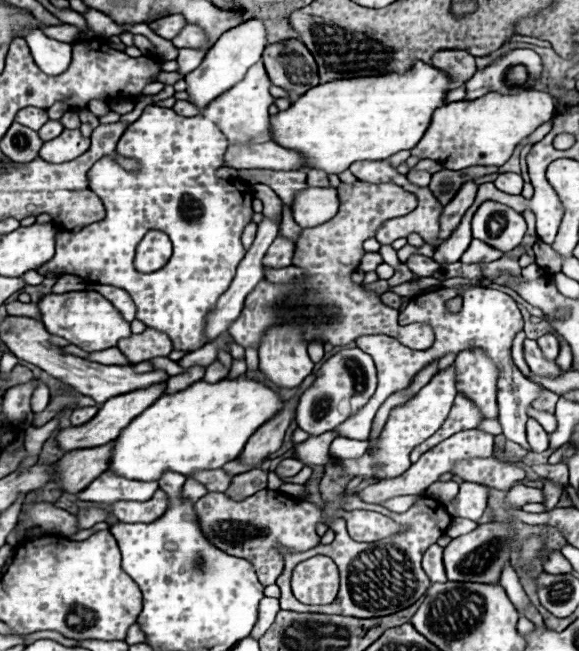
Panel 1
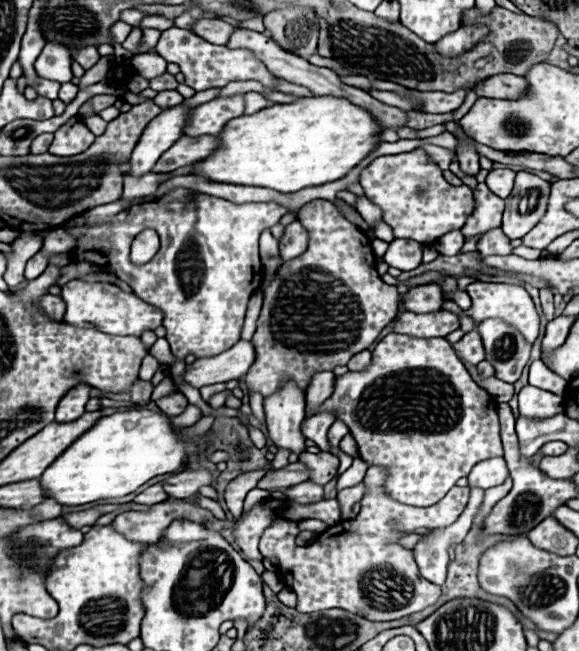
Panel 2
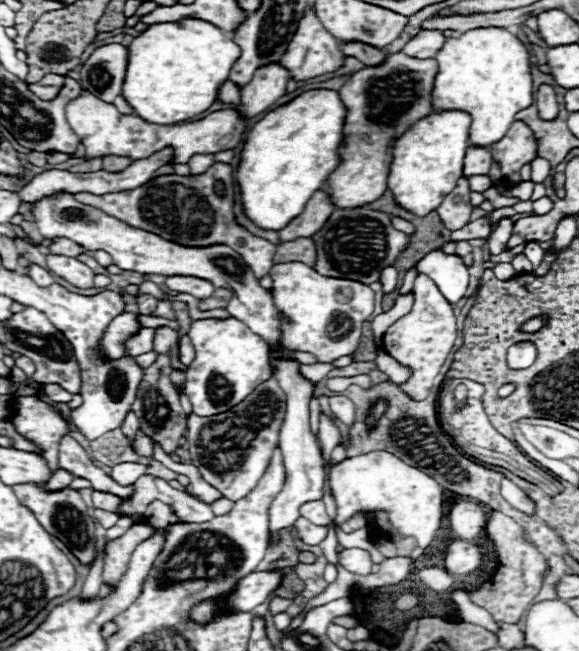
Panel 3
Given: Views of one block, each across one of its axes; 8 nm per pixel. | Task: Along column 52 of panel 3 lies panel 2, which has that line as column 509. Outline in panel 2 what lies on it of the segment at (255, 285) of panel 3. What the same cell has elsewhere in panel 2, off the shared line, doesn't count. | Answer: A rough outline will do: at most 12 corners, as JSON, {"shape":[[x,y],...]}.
{"shape":[[518,172],[502,230],[526,236],[546,212],[550,182]]}

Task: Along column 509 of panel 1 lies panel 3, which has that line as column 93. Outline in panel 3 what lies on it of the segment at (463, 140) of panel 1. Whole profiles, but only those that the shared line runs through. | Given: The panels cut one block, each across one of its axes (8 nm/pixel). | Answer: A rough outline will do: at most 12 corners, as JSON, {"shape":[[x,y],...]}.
{"shape":[[88,90],[66,106],[86,160],[170,164],[234,148],[246,130],[236,110],[174,126],[120,114]]}

